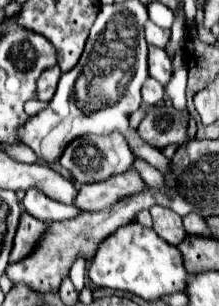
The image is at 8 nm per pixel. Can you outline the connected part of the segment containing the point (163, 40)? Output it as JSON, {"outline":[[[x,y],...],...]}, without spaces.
{"outline":[[[148,20],[145,24],[145,34],[147,34],[147,42],[151,46],[167,50],[167,44],[169,44],[169,38],[171,38],[171,30],[163,30],[163,28],[159,28],[151,20]]]}

